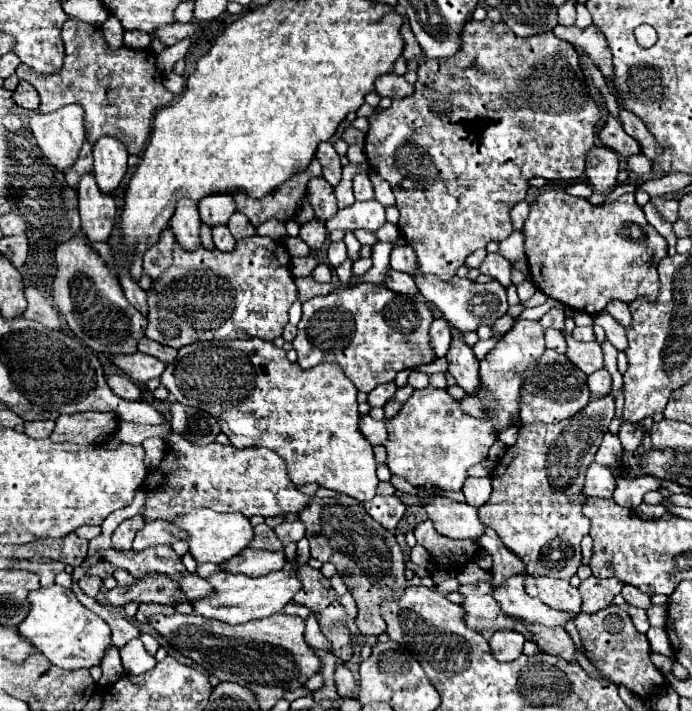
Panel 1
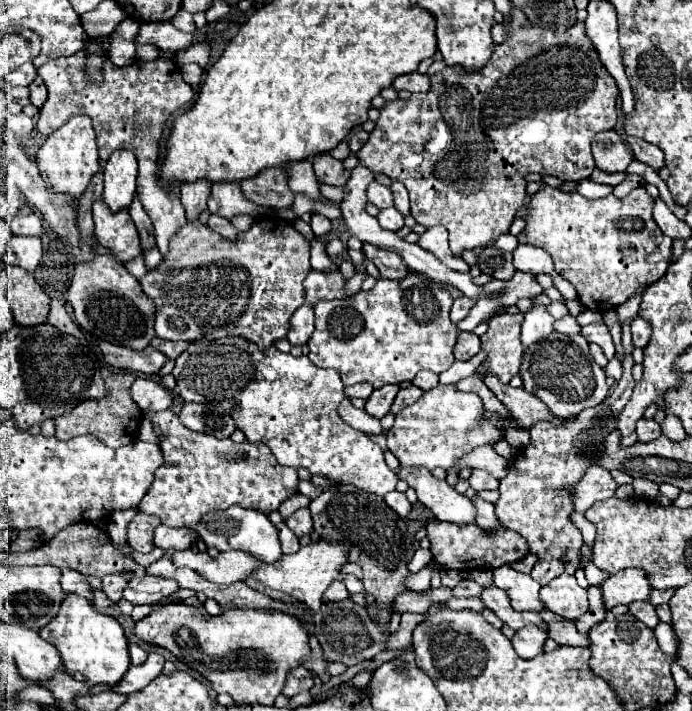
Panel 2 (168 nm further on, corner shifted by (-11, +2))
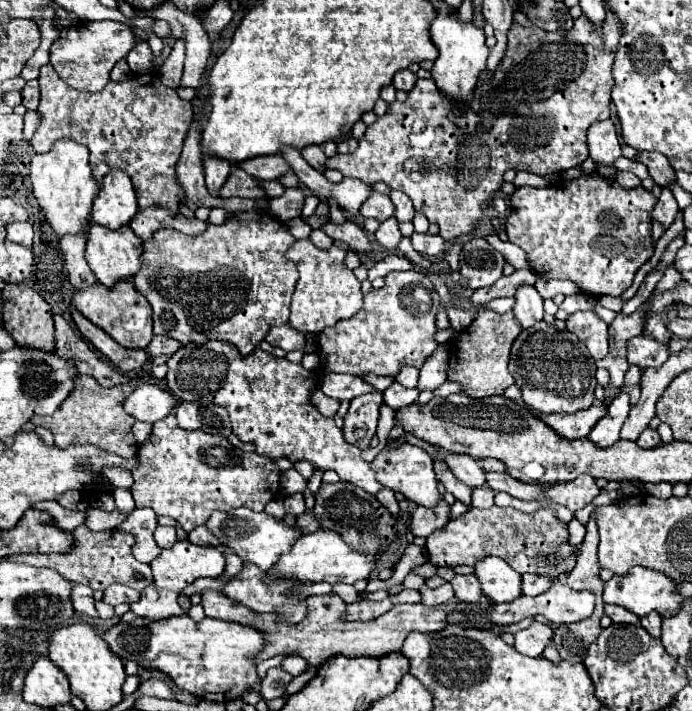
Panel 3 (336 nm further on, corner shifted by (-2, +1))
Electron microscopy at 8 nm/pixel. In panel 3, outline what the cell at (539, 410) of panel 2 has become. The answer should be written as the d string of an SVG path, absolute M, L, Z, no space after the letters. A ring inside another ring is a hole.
M594 404L586 410L574 412L574 414L538 414L536 418L546 422L554 432L558 432L562 438L584 438L590 434L594 424L606 414L606 408L600 404Z

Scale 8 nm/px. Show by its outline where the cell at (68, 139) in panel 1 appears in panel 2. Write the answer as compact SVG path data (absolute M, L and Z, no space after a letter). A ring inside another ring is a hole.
M83 115L73 117L71 121L67 121L67 125L51 133L51 137L47 137L47 141L37 151L37 165L49 191L67 193L73 199L79 199L85 193L91 177L101 169L91 119Z

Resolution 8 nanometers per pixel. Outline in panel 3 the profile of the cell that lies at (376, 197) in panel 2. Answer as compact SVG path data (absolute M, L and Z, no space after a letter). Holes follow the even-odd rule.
M372 192L370 198L362 204L360 214L364 218L376 218L378 222L382 222L382 220L386 220L386 218L390 218L394 214L394 206L392 206L392 202L390 202L388 196Z

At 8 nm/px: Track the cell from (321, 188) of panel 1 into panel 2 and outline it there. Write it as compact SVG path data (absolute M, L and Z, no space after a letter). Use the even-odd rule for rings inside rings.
M317 153L313 157L313 169L315 169L315 177L321 183L327 185L345 185L347 177L351 175L351 171L343 169L343 163L333 159L329 153Z

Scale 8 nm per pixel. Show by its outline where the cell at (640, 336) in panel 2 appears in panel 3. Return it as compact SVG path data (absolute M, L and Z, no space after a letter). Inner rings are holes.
M634 336L630 342L626 342L626 356L628 362L636 366L662 366L668 358L668 348L648 336Z

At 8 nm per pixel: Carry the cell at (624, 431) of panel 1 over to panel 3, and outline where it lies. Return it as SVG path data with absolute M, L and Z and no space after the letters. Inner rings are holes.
M646 428L646 430L642 430L642 434L638 436L636 444L638 444L638 446L642 446L642 448L654 448L654 446L658 446L658 444L660 444L660 436L658 436L658 432L656 432L656 430Z

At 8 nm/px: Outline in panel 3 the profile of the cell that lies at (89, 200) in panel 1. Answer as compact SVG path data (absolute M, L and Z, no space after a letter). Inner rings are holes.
M98 224L90 226L88 242L86 242L86 260L92 272L96 274L98 282L102 282L104 286L110 288L120 278L132 278L132 274L136 274L142 266L140 256L142 256L142 240L130 230L130 226L122 226L118 230L102 228Z

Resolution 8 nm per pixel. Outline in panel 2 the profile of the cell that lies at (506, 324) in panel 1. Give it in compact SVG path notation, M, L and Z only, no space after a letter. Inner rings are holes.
M523 313L497 315L489 319L489 329L481 335L481 349L487 351L481 367L489 375L497 375L505 385L519 373L523 345L521 345L521 321Z

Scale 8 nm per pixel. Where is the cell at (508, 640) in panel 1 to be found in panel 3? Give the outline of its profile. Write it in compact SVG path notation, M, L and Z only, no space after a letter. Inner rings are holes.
M532 622L526 630L514 634L514 648L526 656L540 656L552 638L552 628L542 622Z

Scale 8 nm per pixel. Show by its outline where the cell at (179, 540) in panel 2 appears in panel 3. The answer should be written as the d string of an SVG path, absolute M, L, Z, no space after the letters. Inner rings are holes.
M158 526L154 530L154 540L160 548L170 548L176 542L176 530L170 526Z

